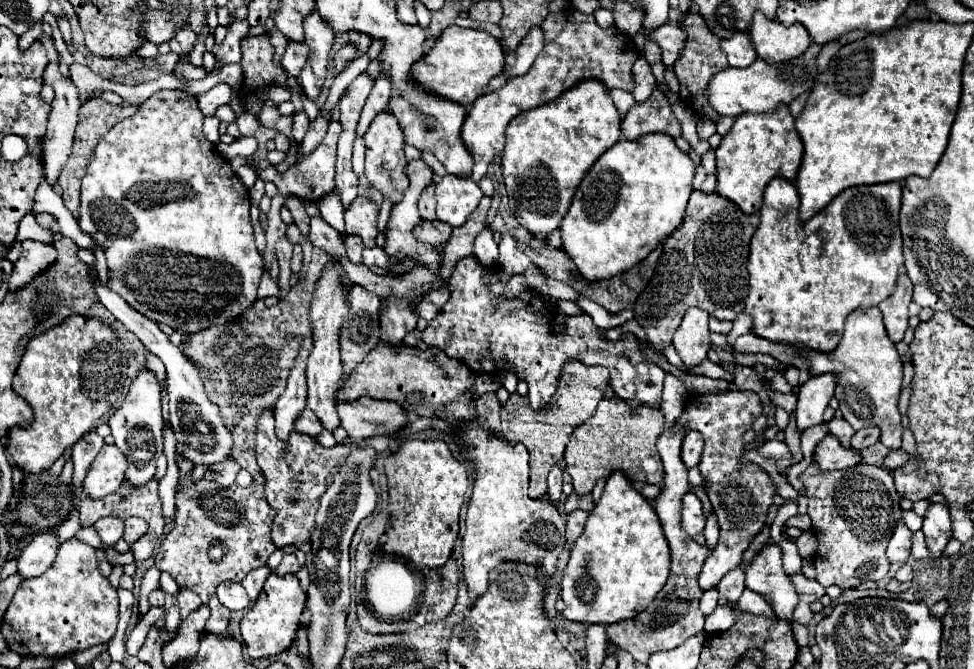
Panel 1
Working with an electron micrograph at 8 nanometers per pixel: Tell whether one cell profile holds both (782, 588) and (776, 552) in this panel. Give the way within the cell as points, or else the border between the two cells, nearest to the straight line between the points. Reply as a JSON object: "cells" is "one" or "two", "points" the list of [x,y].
{"cells":"one","points":[[779,570]]}

